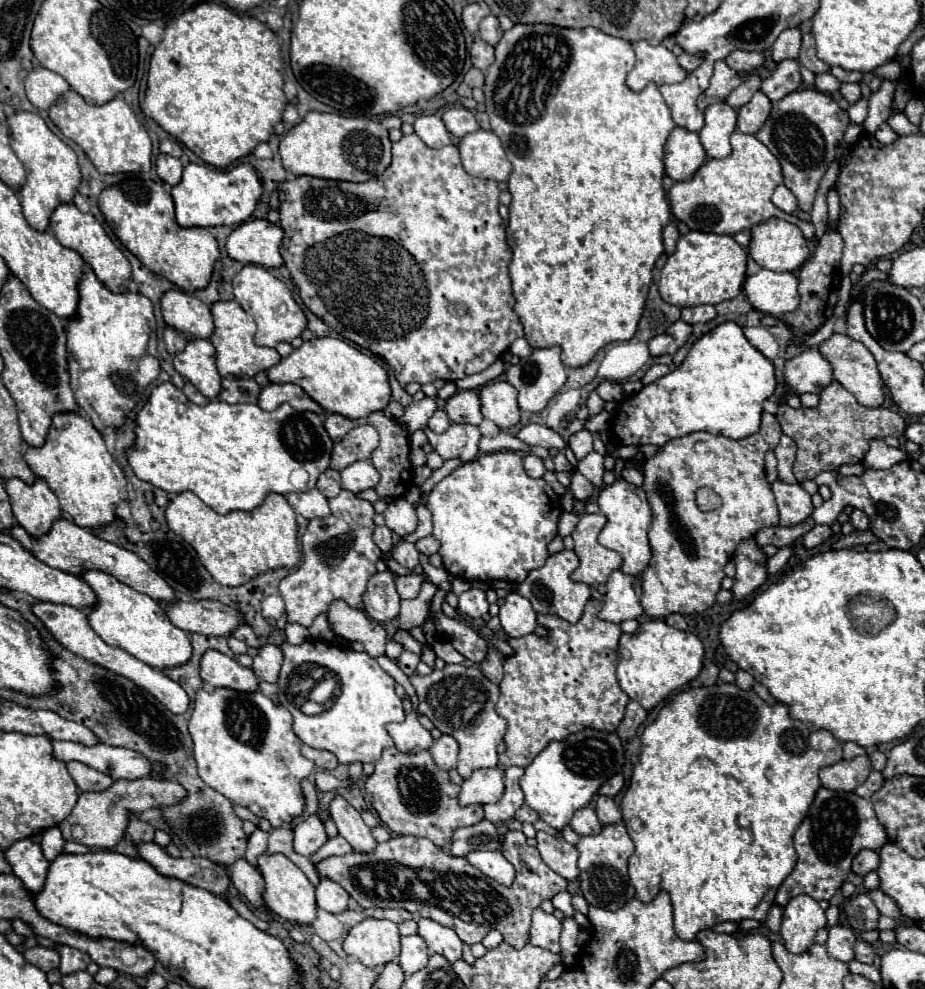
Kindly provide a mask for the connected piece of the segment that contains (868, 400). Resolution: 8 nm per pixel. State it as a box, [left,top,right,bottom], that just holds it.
[819,334,885,408]

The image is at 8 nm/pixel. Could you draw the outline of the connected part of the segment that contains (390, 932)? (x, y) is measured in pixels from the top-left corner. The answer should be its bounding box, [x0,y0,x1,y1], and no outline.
[343,918,401,968]

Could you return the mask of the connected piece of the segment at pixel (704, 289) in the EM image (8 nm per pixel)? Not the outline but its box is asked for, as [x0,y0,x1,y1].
[659,232,747,308]

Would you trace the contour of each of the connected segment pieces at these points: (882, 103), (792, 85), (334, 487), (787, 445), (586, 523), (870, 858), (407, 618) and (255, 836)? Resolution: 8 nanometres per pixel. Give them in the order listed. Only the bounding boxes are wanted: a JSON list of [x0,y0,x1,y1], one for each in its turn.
[[863,80,895,134],[761,58,803,102],[317,470,341,498],[775,434,797,484],[571,514,621,586],[853,850,879,876],[398,581,438,630],[245,828,269,866]]

